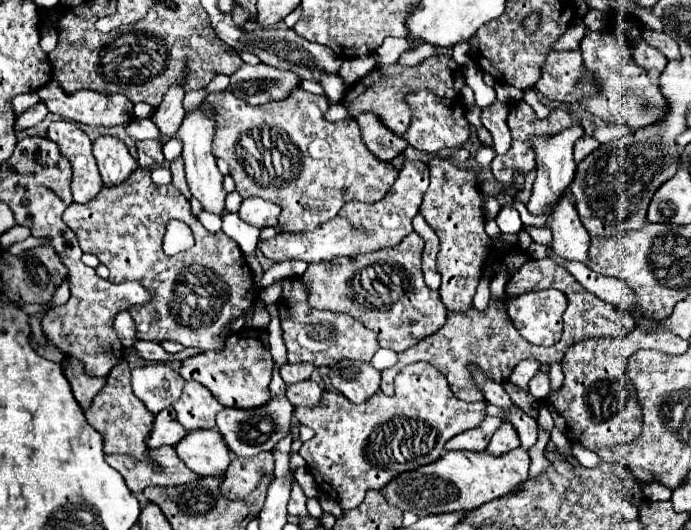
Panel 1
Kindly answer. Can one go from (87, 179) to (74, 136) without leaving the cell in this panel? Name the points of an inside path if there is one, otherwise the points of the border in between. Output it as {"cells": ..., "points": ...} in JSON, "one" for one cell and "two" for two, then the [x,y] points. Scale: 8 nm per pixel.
{"cells":"one","points":[[93,172],[86,152]]}

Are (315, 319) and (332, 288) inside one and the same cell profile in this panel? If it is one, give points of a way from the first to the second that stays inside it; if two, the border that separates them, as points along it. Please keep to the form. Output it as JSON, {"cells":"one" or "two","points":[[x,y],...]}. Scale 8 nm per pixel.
{"cells":"two","points":[[301,277],[303,284],[306,285],[307,302],[313,308],[348,314],[354,317],[355,320],[358,320],[361,324],[375,332],[380,347]]}

